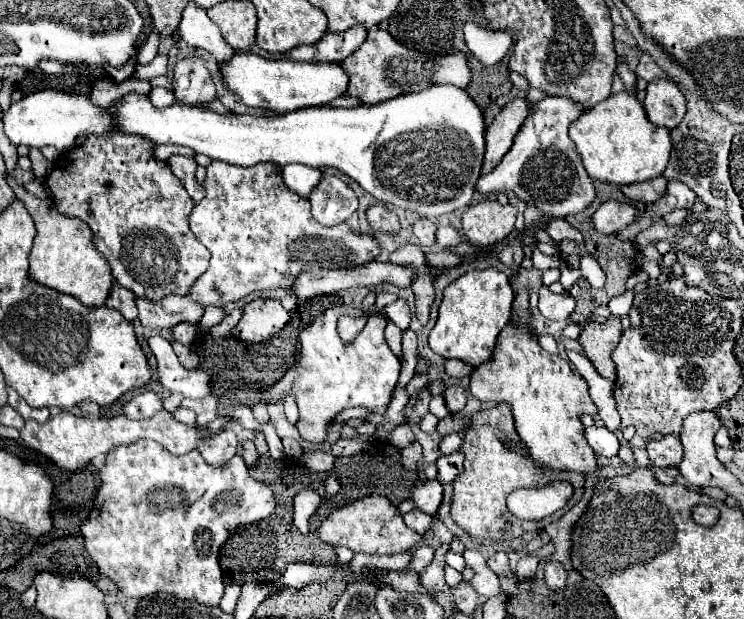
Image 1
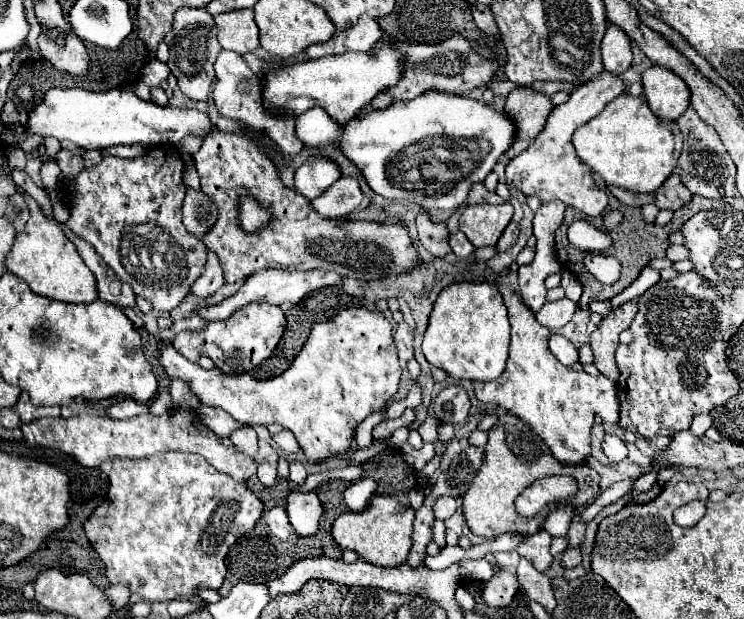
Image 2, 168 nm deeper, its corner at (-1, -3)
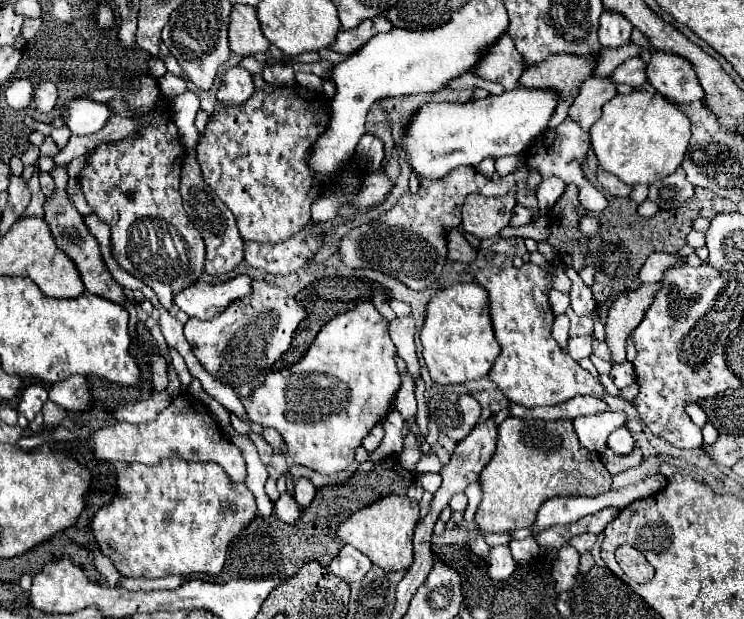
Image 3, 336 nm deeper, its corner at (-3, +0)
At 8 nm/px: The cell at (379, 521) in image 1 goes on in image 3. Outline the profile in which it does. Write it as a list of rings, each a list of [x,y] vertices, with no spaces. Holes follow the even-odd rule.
[[[389,495],[367,505],[367,509],[359,509],[357,513],[353,513],[343,525],[339,525],[337,537],[343,543],[349,543],[361,553],[365,553],[371,559],[371,563],[387,571],[399,571],[407,569],[413,563],[411,539],[417,521],[419,521],[419,503],[411,501],[409,497]]]

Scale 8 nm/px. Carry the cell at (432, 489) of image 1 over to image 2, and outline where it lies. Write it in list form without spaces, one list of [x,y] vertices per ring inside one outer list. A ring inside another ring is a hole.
[[[443,496],[441,500],[437,500],[437,504],[435,504],[435,518],[439,518],[439,520],[447,520],[449,516],[453,516],[455,514],[455,510],[457,510],[457,502],[455,502],[455,498],[451,498],[451,496]]]

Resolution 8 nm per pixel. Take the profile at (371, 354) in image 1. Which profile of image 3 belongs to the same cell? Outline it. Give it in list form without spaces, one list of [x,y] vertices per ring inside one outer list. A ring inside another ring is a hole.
[[[361,303],[325,323],[299,363],[291,365],[289,369],[269,373],[261,387],[253,389],[247,397],[237,397],[243,401],[245,413],[251,421],[261,423],[263,427],[273,427],[285,437],[287,451],[295,463],[323,475],[333,475],[353,463],[355,449],[361,445],[363,437],[387,415],[399,385],[401,379],[395,363],[395,345],[389,337],[389,321],[375,309],[373,303]]]

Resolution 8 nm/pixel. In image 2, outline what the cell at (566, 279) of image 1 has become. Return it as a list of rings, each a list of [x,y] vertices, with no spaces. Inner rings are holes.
[[[563,270],[563,284],[561,284],[567,292],[567,298],[573,300],[579,308],[579,300],[581,300],[581,294],[583,294],[583,286],[579,282],[579,278],[575,274],[571,274],[569,270]]]

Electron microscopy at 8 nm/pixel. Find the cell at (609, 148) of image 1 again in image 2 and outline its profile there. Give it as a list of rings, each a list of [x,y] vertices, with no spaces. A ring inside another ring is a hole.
[[[621,94],[619,98],[609,102],[599,116],[591,118],[585,126],[581,126],[573,134],[573,144],[575,144],[577,156],[593,172],[597,172],[607,184],[621,186],[621,188],[627,188],[633,192],[655,192],[667,180],[667,176],[673,172],[677,158],[681,154],[681,148],[683,148],[679,126],[671,120],[659,120],[651,112],[651,108],[643,96],[633,98],[629,94]]]

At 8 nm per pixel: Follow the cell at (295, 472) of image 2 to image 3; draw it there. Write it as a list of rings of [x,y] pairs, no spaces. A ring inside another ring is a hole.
[[[301,477],[301,479],[297,479],[293,483],[293,487],[295,487],[295,499],[297,499],[297,503],[303,505],[303,507],[309,507],[309,503],[311,503],[311,499],[315,495],[313,483],[307,477]]]

